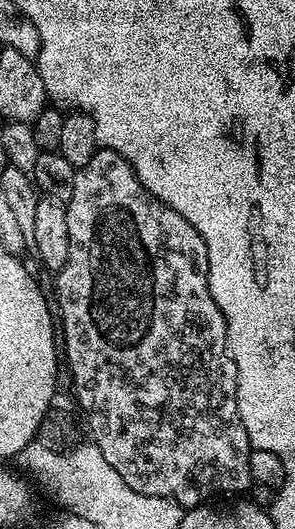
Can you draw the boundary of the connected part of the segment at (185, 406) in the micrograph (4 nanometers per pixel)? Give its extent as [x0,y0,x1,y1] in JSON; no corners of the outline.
[54,148,252,508]

